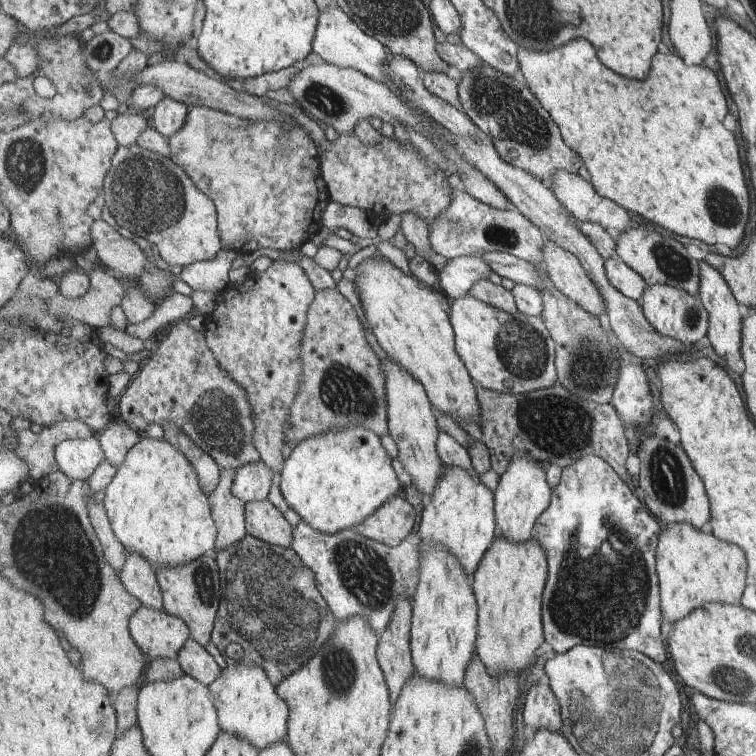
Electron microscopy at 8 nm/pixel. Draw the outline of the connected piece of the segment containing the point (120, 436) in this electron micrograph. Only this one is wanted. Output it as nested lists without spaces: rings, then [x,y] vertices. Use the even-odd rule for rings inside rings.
[[[115,417],[109,426],[98,434],[106,458],[117,468],[122,465],[130,448],[134,447],[142,436],[141,432],[118,417]]]

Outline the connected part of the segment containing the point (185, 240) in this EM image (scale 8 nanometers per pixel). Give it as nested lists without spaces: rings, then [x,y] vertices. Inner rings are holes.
[[[138,142],[131,146],[119,146],[112,160],[112,167],[104,180],[105,206],[125,232],[147,238],[156,245],[161,263],[170,263],[178,270],[197,261],[206,261],[220,251],[220,232],[216,202],[191,180],[189,173],[171,156],[143,148]]]

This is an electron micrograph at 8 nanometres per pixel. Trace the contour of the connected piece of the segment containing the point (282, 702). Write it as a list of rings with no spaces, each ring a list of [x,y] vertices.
[[[228,661],[221,676],[209,688],[219,710],[221,728],[249,739],[259,752],[269,745],[287,740],[288,702],[277,692],[277,686],[261,665]]]

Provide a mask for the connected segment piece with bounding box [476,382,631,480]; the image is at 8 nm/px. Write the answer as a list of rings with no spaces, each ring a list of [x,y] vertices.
[[[560,382],[546,389],[520,395],[492,391],[481,385],[477,385],[476,391],[483,412],[487,410],[487,400],[489,400],[489,410],[485,420],[493,418],[497,406],[495,420],[499,418],[505,420],[507,430],[513,434],[511,444],[517,444],[513,448],[521,450],[521,453],[527,453],[529,450],[528,453],[545,468],[550,464],[558,464],[564,469],[585,455],[599,455],[608,461],[625,480],[629,478],[625,466],[631,454],[625,436],[627,426],[612,404],[597,404],[594,400],[582,399]]]

